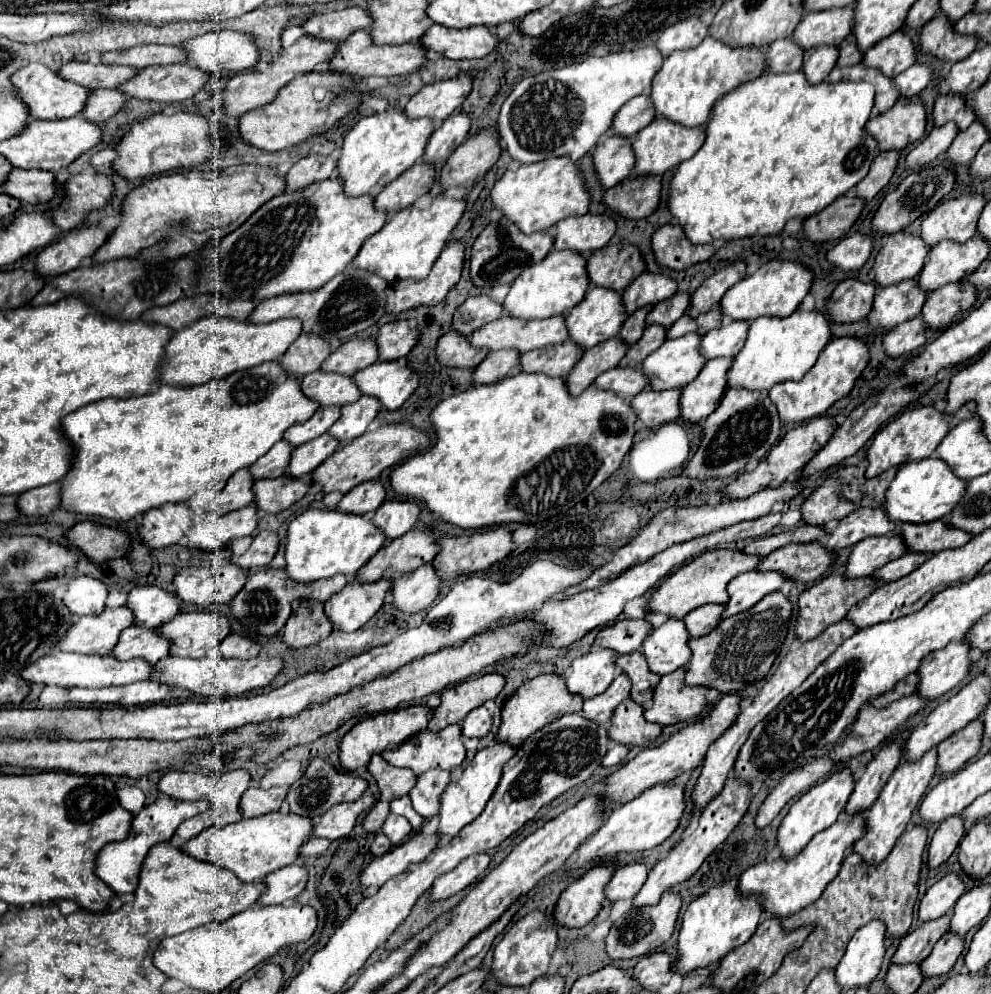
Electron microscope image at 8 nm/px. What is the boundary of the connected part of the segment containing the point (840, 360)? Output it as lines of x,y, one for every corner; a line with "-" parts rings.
844,336
826,344
814,368
800,382
782,382
770,390
770,400
776,404
780,420
784,424
802,424
806,420
822,416
834,402
838,402
852,390
856,378
866,368
868,358
870,354
866,344
856,338

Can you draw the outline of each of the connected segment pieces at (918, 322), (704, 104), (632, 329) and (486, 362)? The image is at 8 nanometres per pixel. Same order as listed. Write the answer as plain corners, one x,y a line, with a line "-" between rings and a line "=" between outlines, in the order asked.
920,316
908,320
906,324
900,324
884,334
884,352
890,358
900,358
906,352
912,352
920,348
926,342
926,324
=
706,36
696,48
670,54
664,60
660,72
654,76
654,82
650,88
650,100
654,104
656,116
672,120
672,122
688,126
688,128
706,124
714,102
722,94
738,88
742,82
750,82
760,76
760,72
764,68
762,66
764,52
766,52
766,46
730,48
730,46
722,44
720,40
=
644,306
644,308
636,310
636,312
630,314
630,316
626,318
626,322
622,324
618,338
620,338
626,346
632,346
632,344
638,342
638,338
642,336
642,332
644,332
644,328
646,328
646,322
644,322
644,320
646,320
646,314
650,312
650,308
652,308
652,306
=
516,350
490,352
478,364
478,368
474,368
474,384
490,384
506,378
508,372
512,374
514,368
518,366
518,356
520,354

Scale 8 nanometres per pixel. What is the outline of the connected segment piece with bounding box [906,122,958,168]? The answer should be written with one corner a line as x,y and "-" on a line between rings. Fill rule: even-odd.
948,122
940,128
934,128
918,146
914,146
906,156
906,168
922,168
934,162
942,152
948,150
956,138
958,128
954,122

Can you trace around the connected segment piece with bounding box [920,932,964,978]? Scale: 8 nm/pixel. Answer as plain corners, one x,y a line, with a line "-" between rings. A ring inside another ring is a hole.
944,934
936,944
934,944
934,950
932,954
920,962
920,970
922,970
922,976
924,978
934,978
934,976
942,976
946,974
954,962
958,960
960,952
962,952
964,944
962,944
962,938
956,936
956,934

